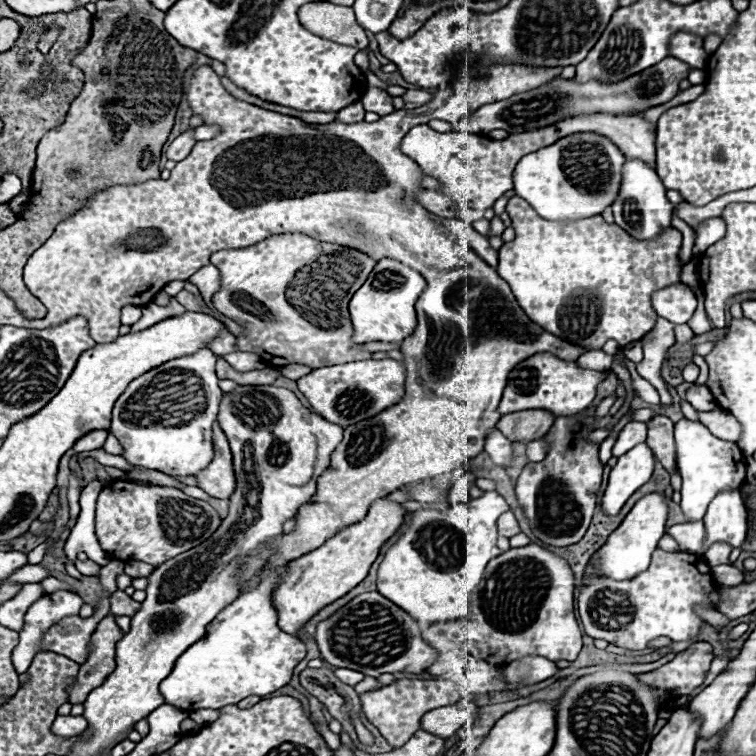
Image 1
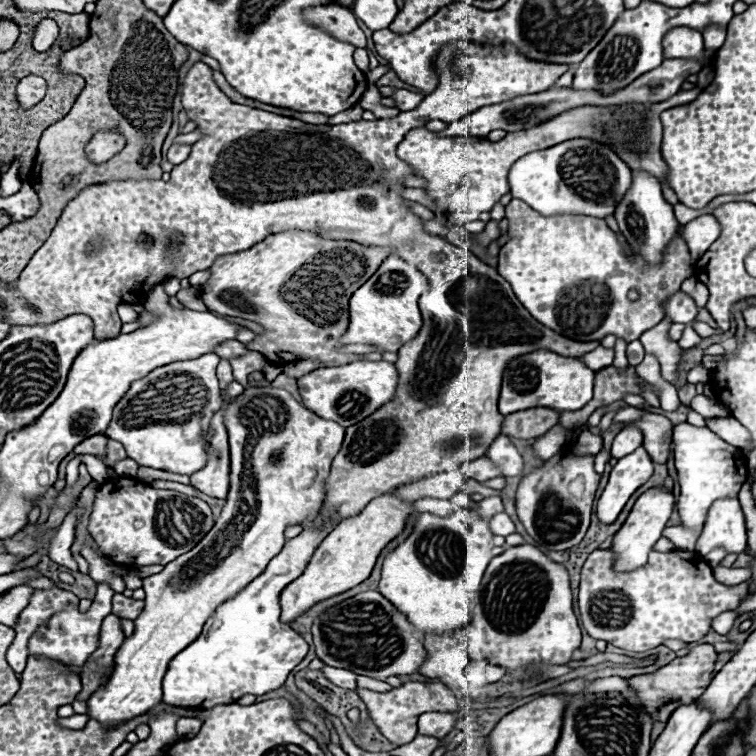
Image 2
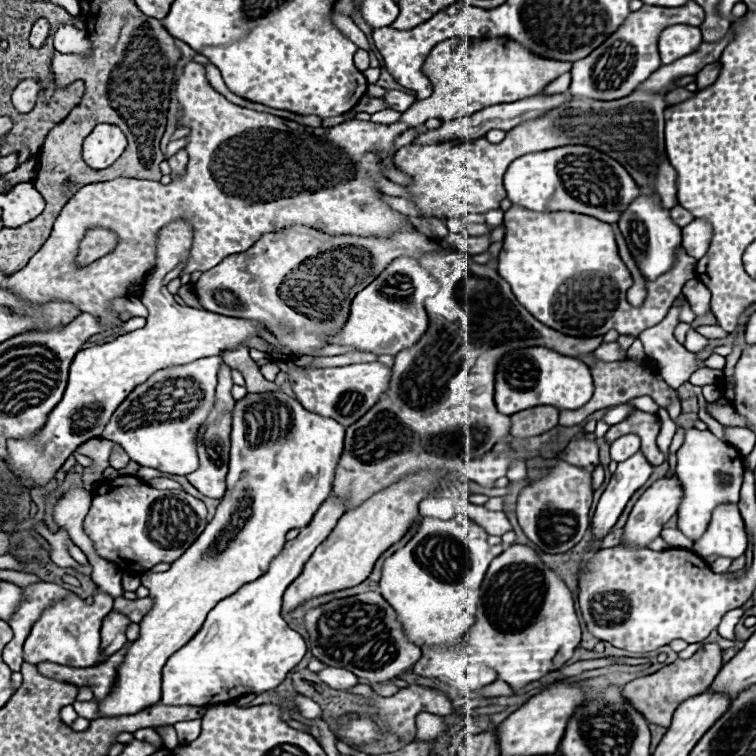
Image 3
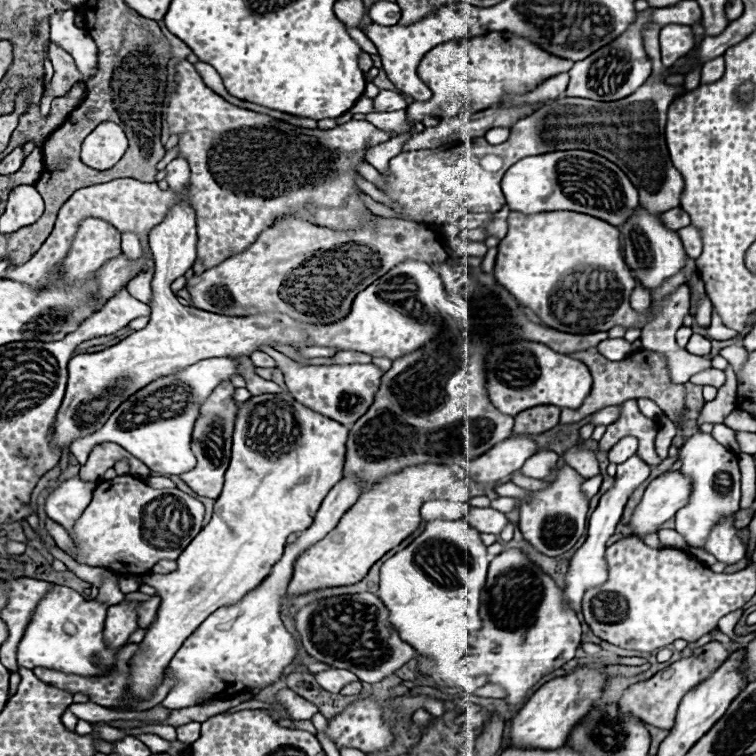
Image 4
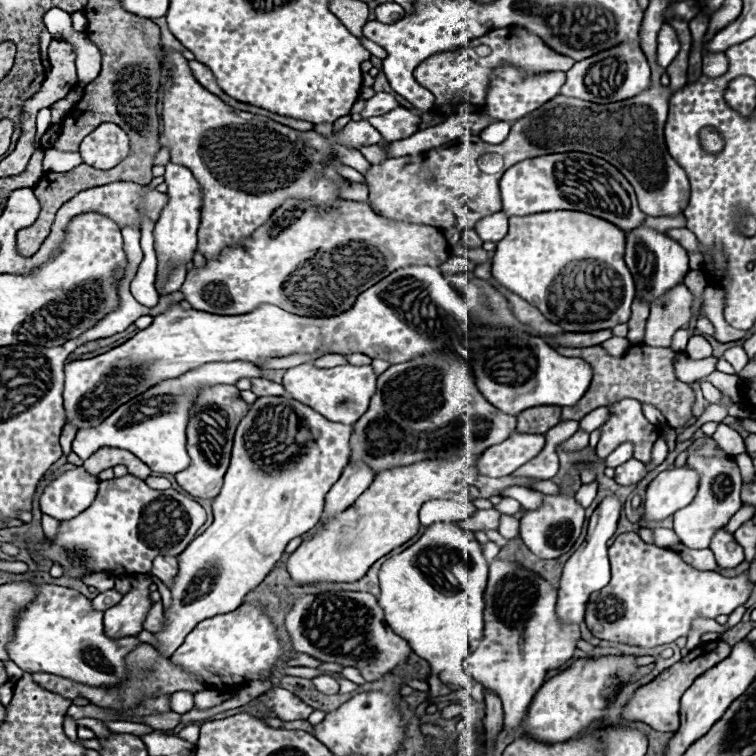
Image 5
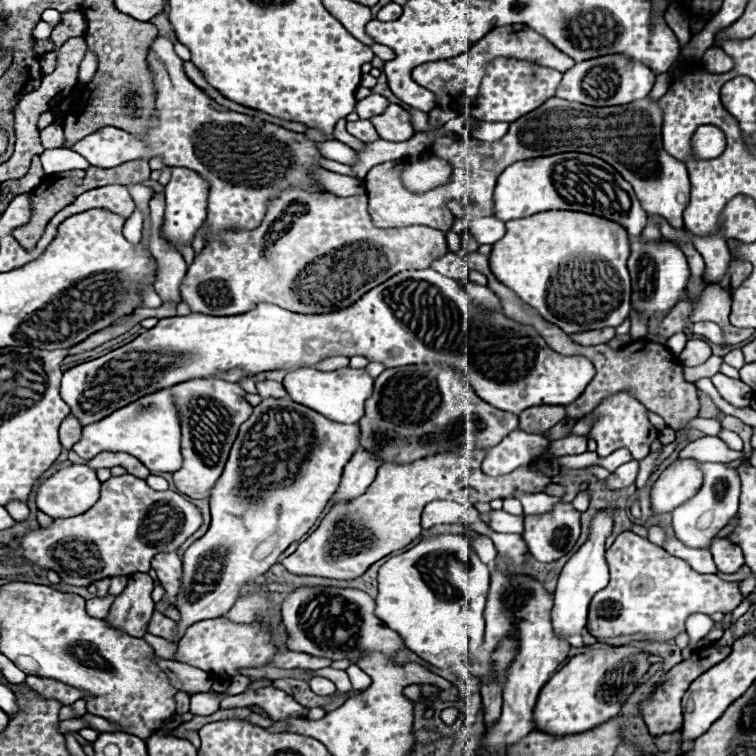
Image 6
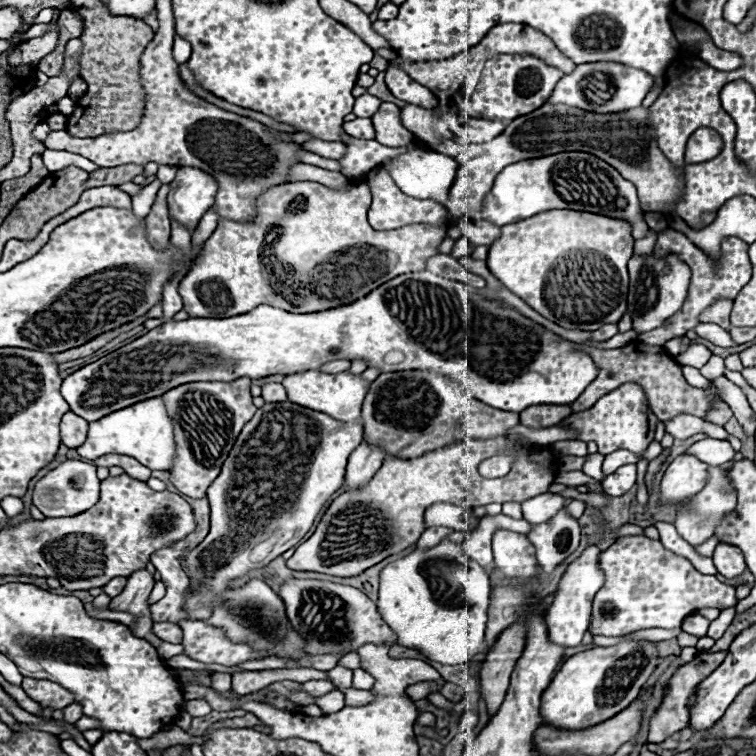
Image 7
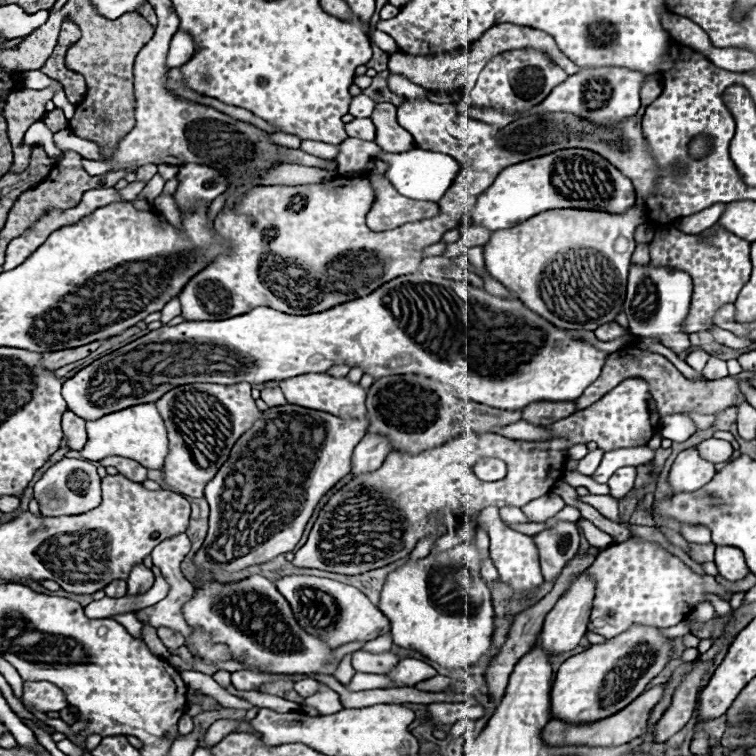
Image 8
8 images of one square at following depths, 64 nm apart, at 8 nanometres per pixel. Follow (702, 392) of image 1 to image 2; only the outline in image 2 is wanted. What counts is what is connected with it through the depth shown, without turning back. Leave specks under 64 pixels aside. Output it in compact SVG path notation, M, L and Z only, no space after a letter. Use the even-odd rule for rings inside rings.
M696 394L690 404L692 410L702 414L704 418L716 418L716 416L730 416L730 410L716 398L708 398L704 394Z

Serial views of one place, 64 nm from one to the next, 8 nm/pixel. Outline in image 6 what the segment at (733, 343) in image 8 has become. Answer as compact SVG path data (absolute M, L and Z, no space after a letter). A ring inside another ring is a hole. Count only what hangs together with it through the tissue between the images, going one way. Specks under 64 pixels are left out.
M698 322L698 324L692 324L692 332L694 332L694 334L700 334L700 336L704 336L704 338L716 342L716 344L724 344L720 328L718 328L716 324L712 324L712 322Z

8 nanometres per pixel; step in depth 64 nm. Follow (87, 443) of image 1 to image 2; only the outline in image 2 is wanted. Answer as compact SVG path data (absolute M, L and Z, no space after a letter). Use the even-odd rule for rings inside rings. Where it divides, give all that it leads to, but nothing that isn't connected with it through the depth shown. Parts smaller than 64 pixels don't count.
M96 434L86 438L82 444L74 448L76 454L106 454L106 442L108 438L104 434Z

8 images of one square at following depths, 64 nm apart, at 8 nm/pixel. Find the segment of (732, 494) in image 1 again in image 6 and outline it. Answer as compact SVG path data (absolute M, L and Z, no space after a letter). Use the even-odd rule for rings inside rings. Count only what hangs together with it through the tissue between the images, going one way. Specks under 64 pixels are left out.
M716 538L710 546L710 552L712 552L714 562L720 572L732 574L744 564L742 550L736 544L732 544L728 538Z

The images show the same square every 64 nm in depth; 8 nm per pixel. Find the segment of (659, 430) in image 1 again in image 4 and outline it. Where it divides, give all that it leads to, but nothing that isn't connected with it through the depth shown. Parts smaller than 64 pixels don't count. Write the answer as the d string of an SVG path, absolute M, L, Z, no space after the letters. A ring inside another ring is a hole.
M636 400L624 402L620 410L622 410L620 418L606 428L606 434L598 442L598 450L610 450L624 436L636 436L640 440L638 456L646 464L658 466L662 462L654 450L654 438L658 434L658 424L652 418L646 418L644 414L640 414Z

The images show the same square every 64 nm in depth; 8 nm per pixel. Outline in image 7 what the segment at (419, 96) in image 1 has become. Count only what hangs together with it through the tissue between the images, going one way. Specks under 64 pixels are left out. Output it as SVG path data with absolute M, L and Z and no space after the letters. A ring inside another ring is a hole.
M364 94L364 96L356 98L354 114L356 114L356 116L366 116L366 118L370 118L370 116L374 116L374 112L378 112L380 104L382 104L380 98L376 98L376 96L372 96L372 94Z

